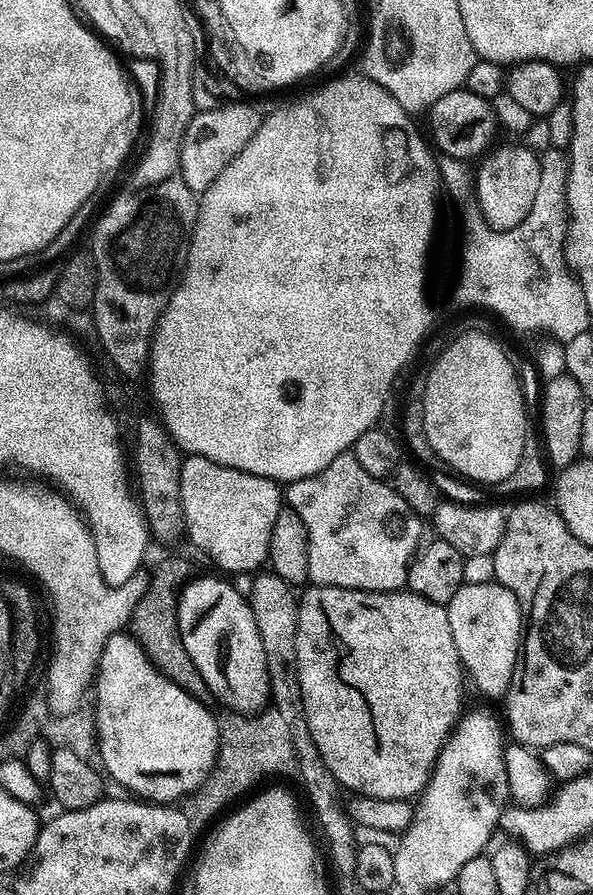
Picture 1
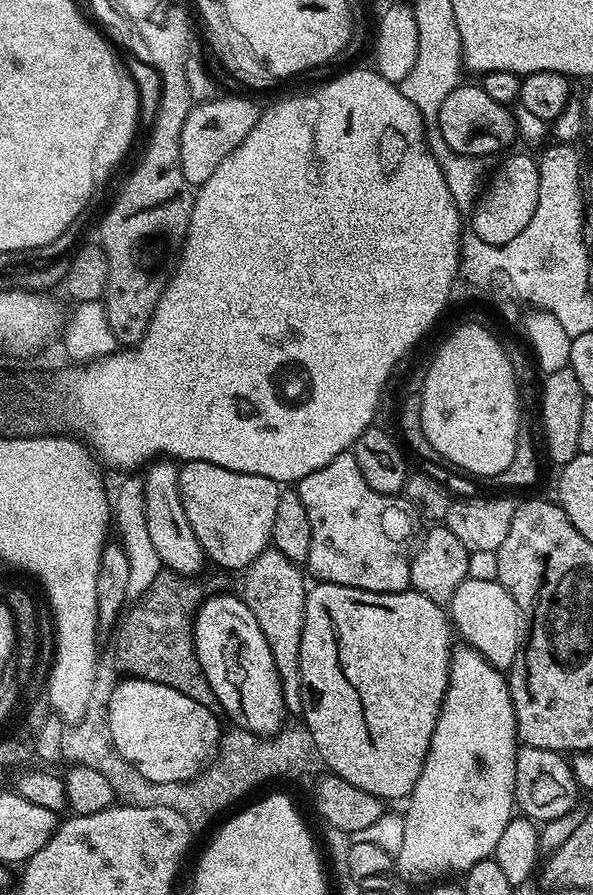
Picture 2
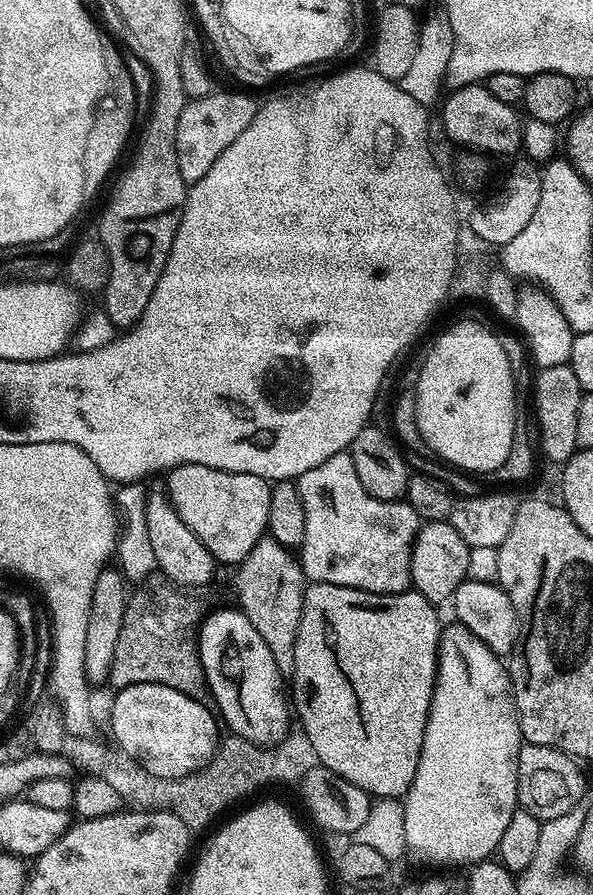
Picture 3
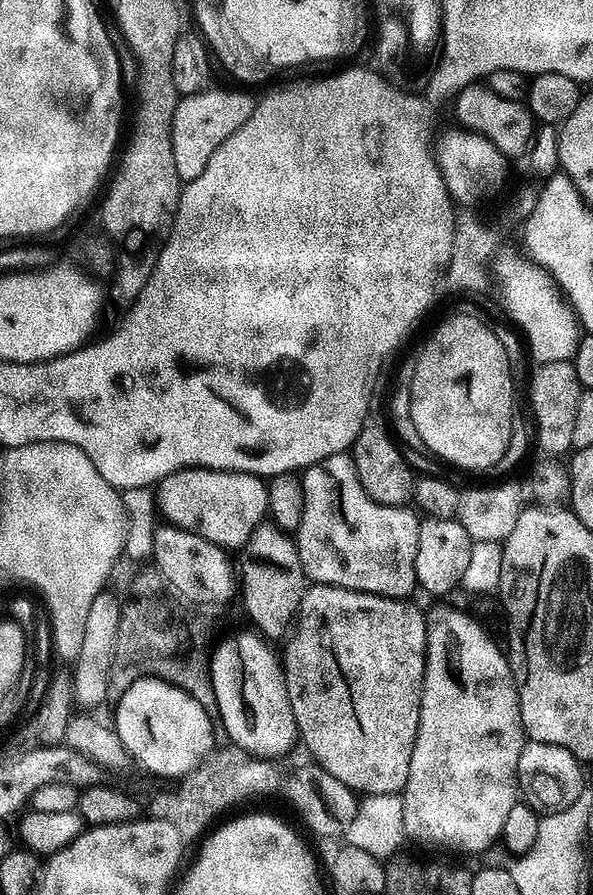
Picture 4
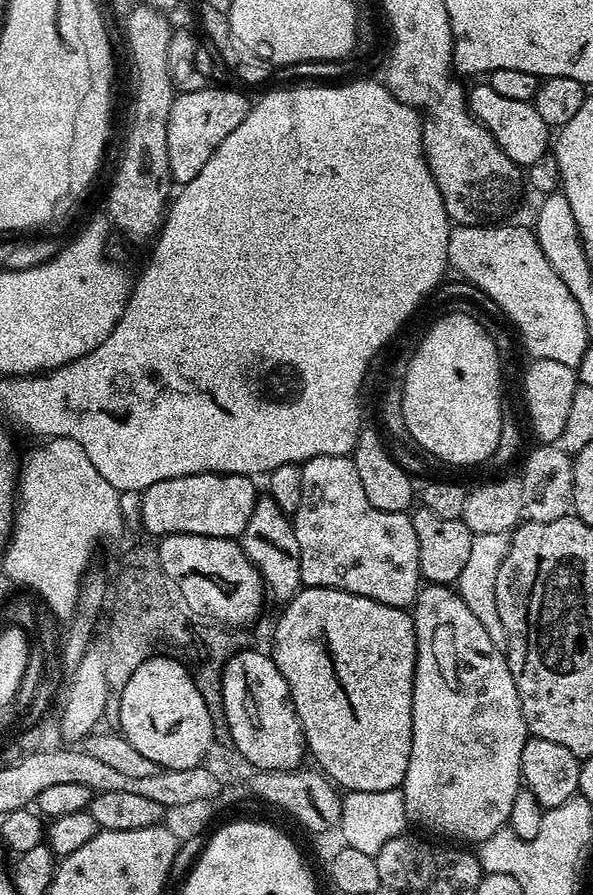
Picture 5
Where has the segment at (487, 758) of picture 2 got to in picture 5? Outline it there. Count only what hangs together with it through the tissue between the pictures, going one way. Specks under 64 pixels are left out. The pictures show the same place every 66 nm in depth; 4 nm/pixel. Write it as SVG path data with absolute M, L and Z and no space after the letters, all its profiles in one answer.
M425 583L416 595L416 603L411 609L414 630L416 631L416 669L414 670L414 706L412 707L412 749L410 750L410 766L406 766L406 778L402 785L406 814L413 825L421 824L440 836L453 836L453 841L473 840L479 842L490 838L498 829L505 827L510 818L510 806L514 806L514 798L522 791L520 759L522 746L530 739L526 722L522 718L522 706L518 702L518 690L514 686L514 678L510 674L507 655L494 642L490 642L490 634L482 630L482 622L474 618L474 613L466 602L462 602L460 593L455 587L447 584Z

